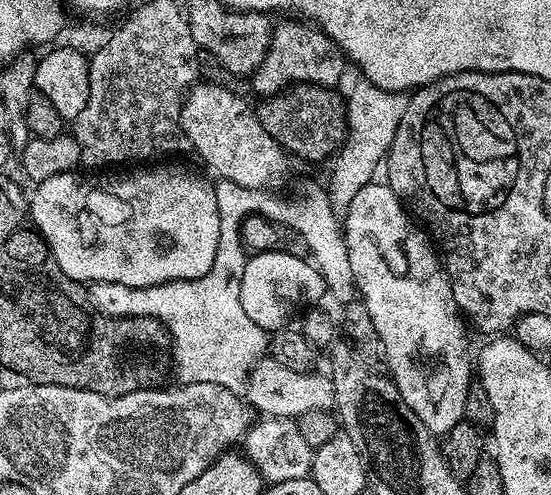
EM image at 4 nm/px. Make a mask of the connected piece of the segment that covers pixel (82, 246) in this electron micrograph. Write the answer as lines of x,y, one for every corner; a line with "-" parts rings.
162,162
162,164
152,164
139,168
126,170
124,174
114,174
110,177
102,174
100,178
86,177
83,173
76,172
76,180
80,180
80,208
76,212
60,212
60,224
37,224
35,229
40,236
44,236
47,244
47,251
51,252
56,259
56,267
63,272
70,280
77,282
95,282
98,284
121,284
131,288
145,288
155,284
165,284
175,280
197,280
207,274
214,266
214,258
220,249
221,222
218,214
217,196
215,187
198,173
190,170
186,166
176,166
168,164
172,162

